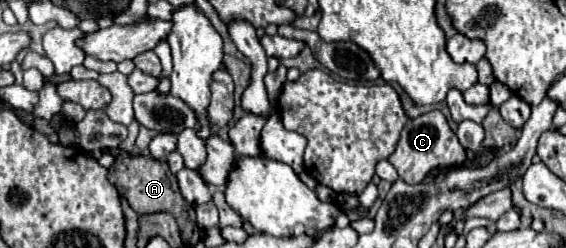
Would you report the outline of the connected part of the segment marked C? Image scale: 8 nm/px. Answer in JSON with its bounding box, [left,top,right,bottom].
[388,110,466,184]

